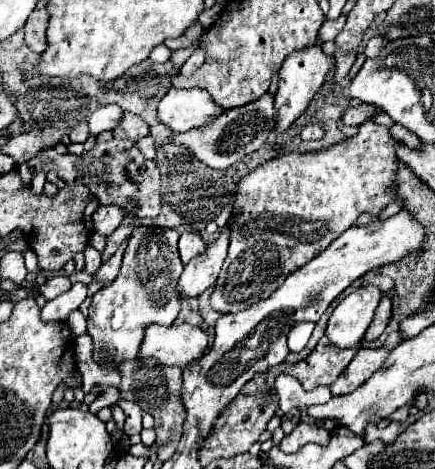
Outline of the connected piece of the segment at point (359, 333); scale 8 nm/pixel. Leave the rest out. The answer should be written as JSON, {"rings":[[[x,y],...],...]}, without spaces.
{"rings":[[[359,286],[349,296],[345,296],[333,310],[325,336],[337,348],[353,348],[361,342],[373,312],[381,300],[383,292],[377,286]]]}

